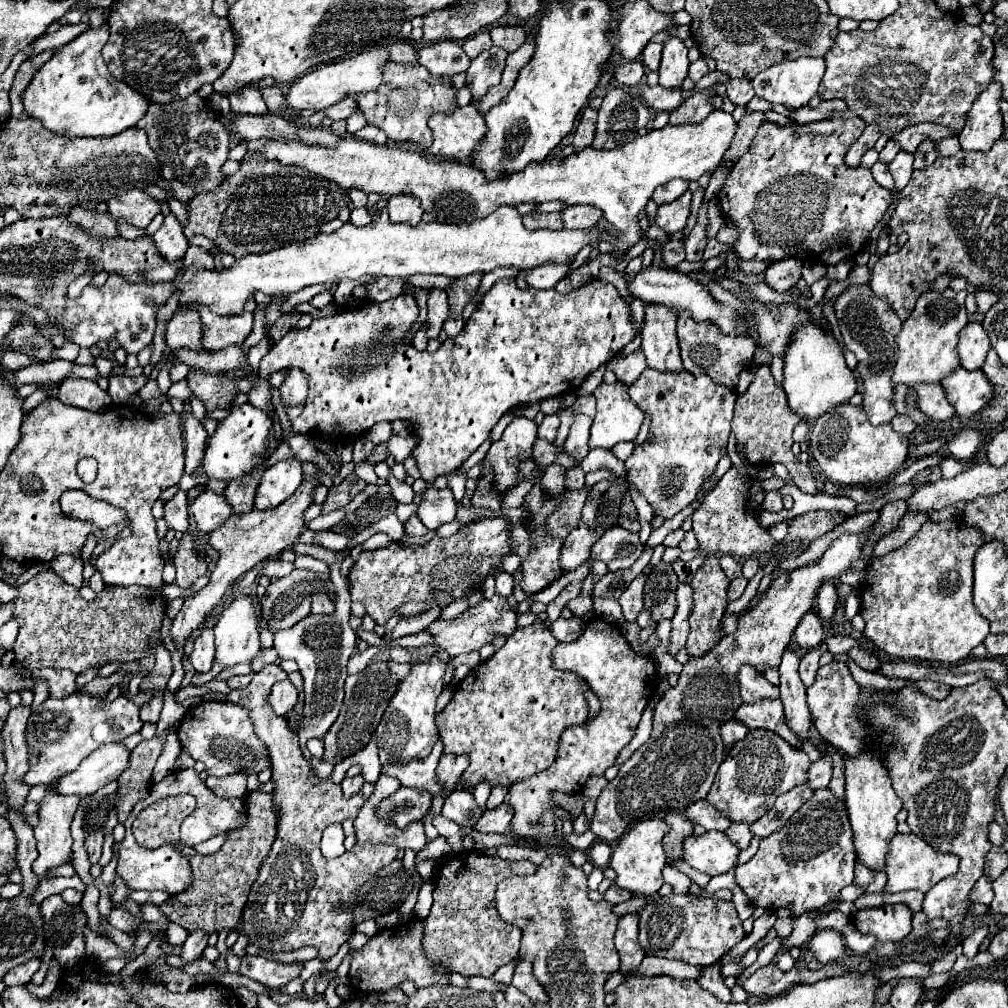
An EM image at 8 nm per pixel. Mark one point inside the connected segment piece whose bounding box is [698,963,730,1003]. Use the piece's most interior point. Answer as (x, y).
(711, 980)

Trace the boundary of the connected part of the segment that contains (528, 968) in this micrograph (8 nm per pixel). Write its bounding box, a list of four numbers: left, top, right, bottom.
[512,961,548,1003]

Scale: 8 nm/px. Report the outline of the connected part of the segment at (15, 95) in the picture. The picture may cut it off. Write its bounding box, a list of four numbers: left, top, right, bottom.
[10,51,54,117]

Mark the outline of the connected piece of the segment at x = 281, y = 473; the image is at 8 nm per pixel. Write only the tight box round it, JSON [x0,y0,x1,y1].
[254,459,302,511]

